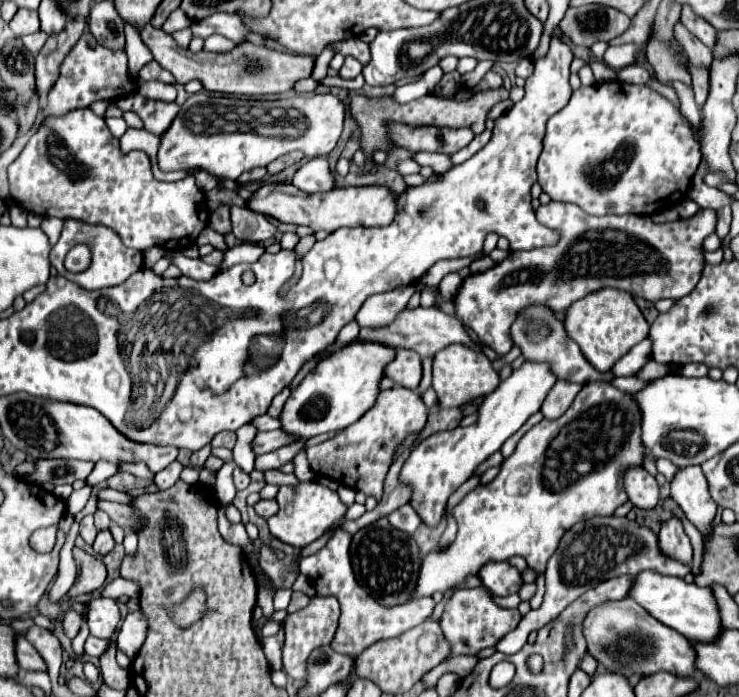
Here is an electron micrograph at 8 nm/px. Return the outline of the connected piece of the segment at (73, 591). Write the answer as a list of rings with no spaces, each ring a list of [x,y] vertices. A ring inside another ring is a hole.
[[[73,547],[73,559],[77,563],[77,579],[75,579],[75,585],[67,593],[69,599],[75,599],[83,593],[97,591],[105,583],[105,577],[107,577],[103,561],[95,559],[93,555],[87,555],[83,549]]]

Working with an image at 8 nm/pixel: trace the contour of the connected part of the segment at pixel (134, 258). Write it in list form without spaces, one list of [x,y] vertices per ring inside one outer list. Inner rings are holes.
[[[67,219],[65,227],[61,231],[61,237],[57,241],[57,245],[51,249],[51,265],[59,271],[59,275],[67,277],[69,281],[85,287],[85,289],[103,289],[103,287],[111,287],[111,285],[119,285],[123,279],[127,279],[129,275],[137,273],[143,267],[143,255],[139,251],[127,249],[121,241],[121,237],[105,227],[105,225],[91,225],[91,223],[83,223],[83,221],[75,221],[75,219]],[[75,245],[87,245],[91,251],[91,265],[81,271],[81,273],[69,273],[63,267],[63,259],[65,255],[75,247]]]

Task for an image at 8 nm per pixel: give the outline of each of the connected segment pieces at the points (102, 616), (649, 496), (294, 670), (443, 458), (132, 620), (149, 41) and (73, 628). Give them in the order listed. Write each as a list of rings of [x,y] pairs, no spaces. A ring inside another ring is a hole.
[[[93,599],[87,611],[87,623],[93,637],[109,639],[119,623],[119,607],[115,599]]]
[[[641,465],[629,467],[623,473],[623,485],[629,501],[635,507],[651,509],[659,503],[659,485],[651,473],[647,473]]]
[[[313,597],[305,609],[287,615],[287,619],[283,621],[283,627],[285,627],[283,669],[287,675],[291,675],[297,681],[303,681],[305,661],[307,661],[311,649],[331,643],[335,629],[337,629],[337,619],[339,619],[339,603],[335,601],[335,597]]]
[[[523,363],[519,369],[511,373],[509,379],[501,381],[499,387],[489,393],[479,409],[479,419],[469,427],[455,427],[451,431],[437,431],[431,437],[423,439],[407,457],[401,467],[399,483],[411,489],[409,505],[421,517],[427,527],[437,527],[443,519],[447,499],[455,493],[473,473],[475,469],[491,457],[501,445],[533,415],[539,411],[543,399],[555,385],[555,377],[547,369],[547,365],[539,363]]]
[[[141,611],[129,613],[121,625],[117,636],[117,648],[127,657],[135,657],[137,651],[141,649],[147,633],[147,621]]]
[[[145,23],[139,29],[139,35],[143,43],[149,47],[149,51],[153,53],[155,61],[163,69],[171,71],[175,81],[189,83],[191,79],[199,79],[207,91],[215,91],[215,93],[231,93],[231,95],[285,93],[293,87],[295,81],[309,77],[315,63],[313,57],[303,57],[297,53],[281,53],[277,49],[257,47],[253,43],[243,43],[231,49],[229,53],[223,53],[223,63],[221,63],[221,55],[217,53],[199,51],[197,55],[193,55],[189,49],[177,49],[177,43],[169,33],[165,33],[163,29],[155,29],[149,23]]]
[[[67,609],[65,613],[63,613],[63,629],[65,629],[65,635],[69,637],[69,639],[73,639],[77,633],[79,633],[79,627],[81,627],[81,615],[79,613],[75,613],[73,609]]]

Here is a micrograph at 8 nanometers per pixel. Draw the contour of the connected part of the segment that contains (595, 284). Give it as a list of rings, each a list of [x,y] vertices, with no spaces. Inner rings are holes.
[[[549,201],[537,209],[537,221],[545,227],[561,231],[561,241],[555,247],[541,247],[529,251],[511,251],[509,257],[495,267],[473,273],[463,279],[457,295],[455,295],[455,315],[457,319],[473,329],[477,337],[491,347],[497,355],[507,355],[511,351],[509,327],[515,319],[515,313],[529,305],[531,301],[545,301],[555,311],[565,311],[575,299],[585,297],[591,291],[603,287],[615,287],[627,291],[635,297],[643,297],[647,301],[659,301],[663,297],[685,297],[689,295],[697,281],[701,279],[701,271],[705,267],[703,257],[703,241],[711,233],[715,233],[717,213],[713,209],[699,209],[689,219],[677,219],[673,223],[653,223],[647,215],[605,215],[595,217],[585,213],[575,203]]]

